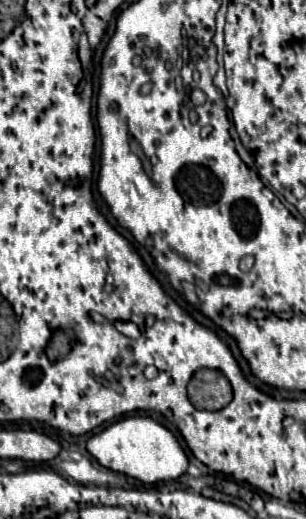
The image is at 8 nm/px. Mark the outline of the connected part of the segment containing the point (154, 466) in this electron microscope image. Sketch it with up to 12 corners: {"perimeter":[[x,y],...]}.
{"perimeter":[[149,417],[87,441],[107,469],[143,483],[177,479],[187,457]]}

